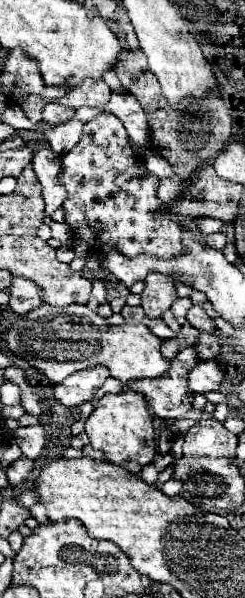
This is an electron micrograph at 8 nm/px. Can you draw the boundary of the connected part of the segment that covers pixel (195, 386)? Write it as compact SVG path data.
M200 361L188 375L188 385L194 393L220 391L224 385L226 367L216 361Z

